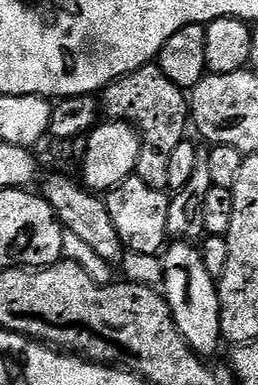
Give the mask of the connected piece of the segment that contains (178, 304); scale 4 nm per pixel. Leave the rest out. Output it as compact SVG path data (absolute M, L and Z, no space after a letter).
M178 241L166 246L162 254L163 285L161 292L166 297L173 319L177 323L177 331L194 353L204 359L214 358L214 353L221 346L221 303L217 278L205 271L203 254L194 244Z

